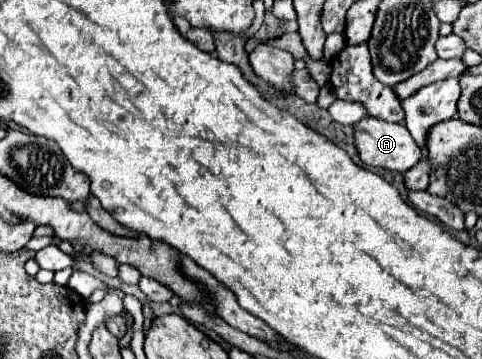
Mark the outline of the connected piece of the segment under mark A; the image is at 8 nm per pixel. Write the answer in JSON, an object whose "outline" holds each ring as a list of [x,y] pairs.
{"outline":[[[366,116],[354,124],[354,144],[356,144],[360,160],[374,168],[388,168],[388,170],[404,174],[406,170],[410,170],[422,160],[422,150],[412,140],[412,136],[408,136],[408,130],[404,128],[404,124],[386,122],[372,116]]]}

